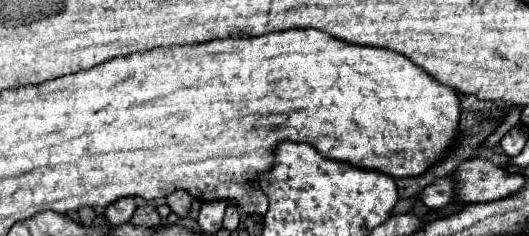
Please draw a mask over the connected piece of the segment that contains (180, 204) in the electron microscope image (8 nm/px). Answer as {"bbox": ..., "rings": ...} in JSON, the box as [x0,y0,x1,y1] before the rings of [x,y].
{"bbox":[166,190,194,218],"rings":[[[178,190],[178,192],[170,194],[166,200],[168,200],[168,206],[172,208],[172,212],[176,212],[180,218],[188,216],[188,212],[192,208],[192,202],[194,202],[194,198],[186,190]]]}

